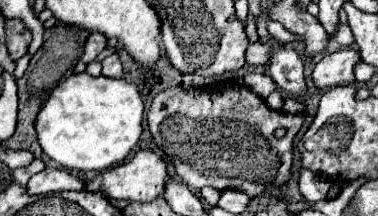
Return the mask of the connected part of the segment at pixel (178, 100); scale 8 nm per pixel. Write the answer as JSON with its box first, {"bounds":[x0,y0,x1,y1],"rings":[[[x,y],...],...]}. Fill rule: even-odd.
{"bounds":[148,86,302,196],"rings":[[[228,86],[222,88],[222,92],[196,88],[192,94],[170,88],[156,94],[156,98],[152,100],[152,106],[148,110],[148,126],[156,146],[168,154],[168,158],[176,166],[176,174],[190,190],[198,192],[204,186],[212,186],[216,190],[240,190],[248,196],[274,196],[278,194],[278,190],[274,188],[288,180],[292,166],[292,138],[302,126],[302,114],[290,116],[274,112],[246,86]],[[276,128],[286,128],[286,136],[278,140],[274,136]]]}

